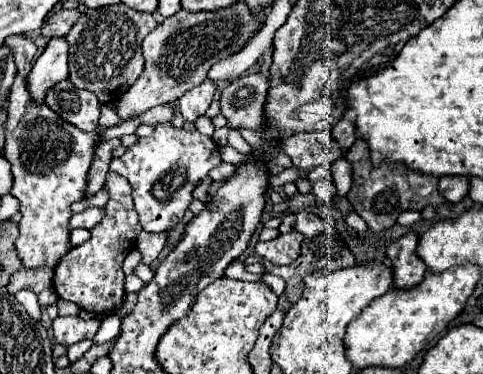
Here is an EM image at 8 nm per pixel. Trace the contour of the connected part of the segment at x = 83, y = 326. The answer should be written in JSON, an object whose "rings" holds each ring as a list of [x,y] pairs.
{"rings":[[[56,317],[52,323],[52,331],[58,343],[72,345],[82,339],[92,339],[100,327],[98,319],[84,321],[80,317]]]}

